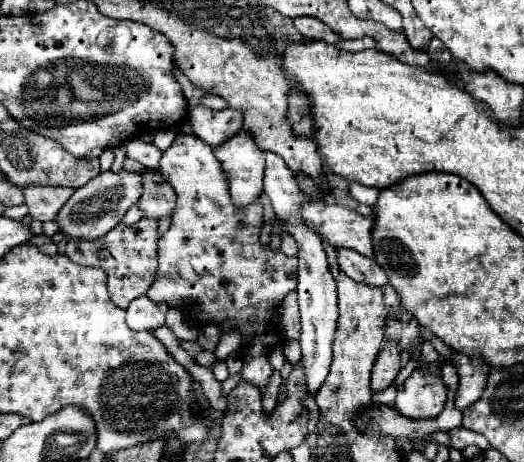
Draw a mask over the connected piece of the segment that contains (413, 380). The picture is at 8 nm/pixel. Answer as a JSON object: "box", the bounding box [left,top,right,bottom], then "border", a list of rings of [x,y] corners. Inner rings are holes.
{"box":[396,373,446,419],"border":[[[412,373],[402,385],[398,385],[396,409],[410,419],[432,419],[444,409],[446,385],[440,377],[426,373]]]}

